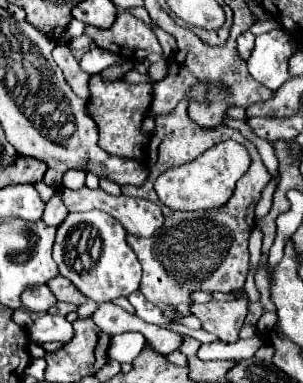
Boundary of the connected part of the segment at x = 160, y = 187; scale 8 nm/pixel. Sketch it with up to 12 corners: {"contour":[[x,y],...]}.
{"contour":[[219,142],[155,180],[171,210],[223,206],[251,165]]}

